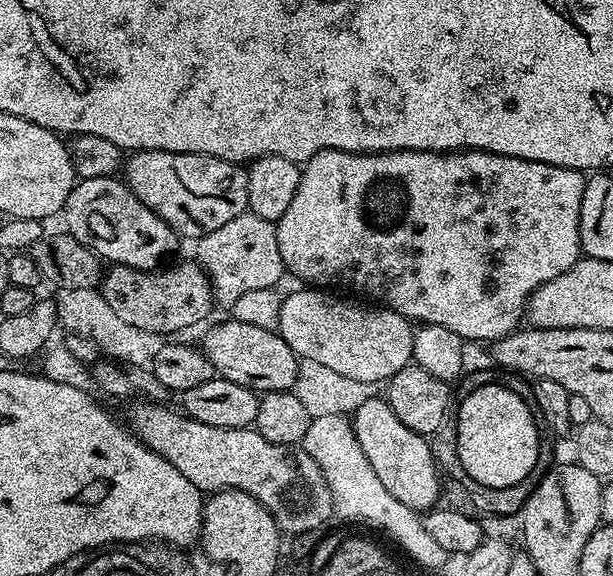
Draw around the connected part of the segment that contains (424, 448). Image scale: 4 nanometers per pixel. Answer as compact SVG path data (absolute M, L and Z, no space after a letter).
M380 395L366 399L366 403L351 414L350 420L358 445L365 452L366 459L370 459L370 467L374 467L374 475L378 475L386 491L390 491L398 503L406 503L406 507L417 511L427 511L439 502L436 500L440 497L442 477L425 434L410 431L410 427L390 411L387 400Z

